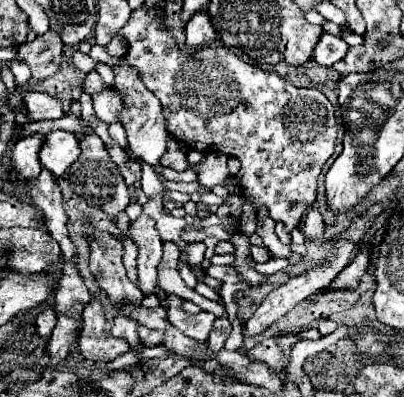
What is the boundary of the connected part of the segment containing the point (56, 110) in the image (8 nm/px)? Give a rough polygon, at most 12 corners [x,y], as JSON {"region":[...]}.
{"region":[[24,93],[28,121],[60,119],[62,103],[46,93]]}

